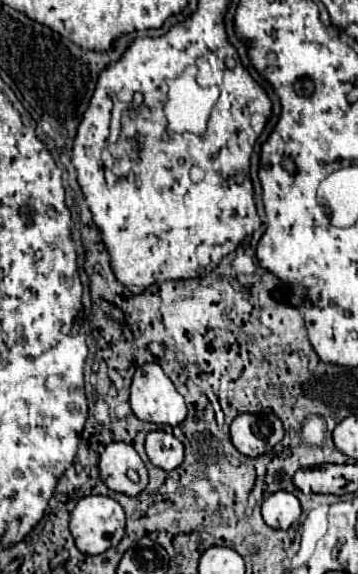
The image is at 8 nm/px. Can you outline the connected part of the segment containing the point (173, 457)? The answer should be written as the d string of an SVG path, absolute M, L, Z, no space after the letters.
M165 430L147 434L145 452L149 460L161 470L173 470L183 462L183 444Z

